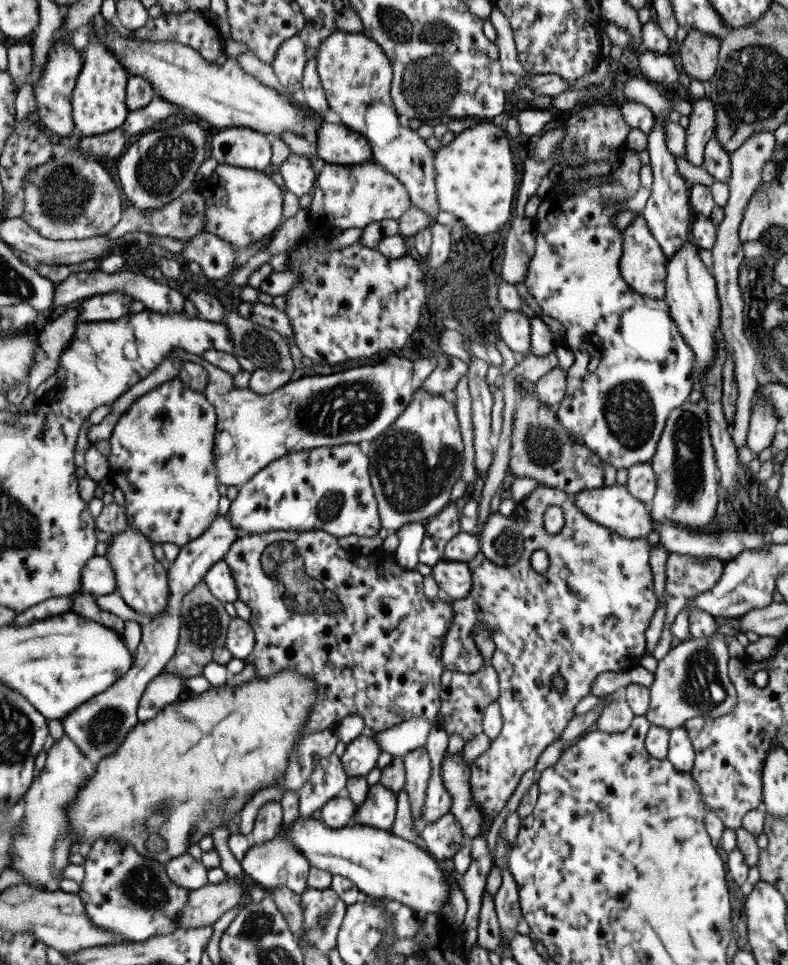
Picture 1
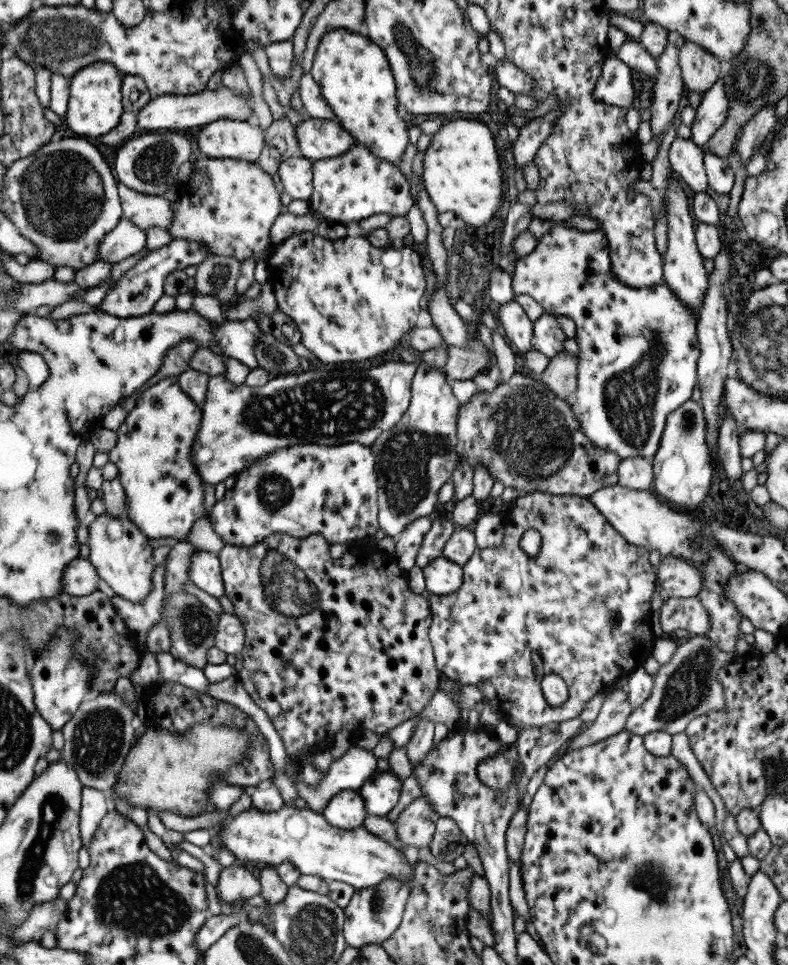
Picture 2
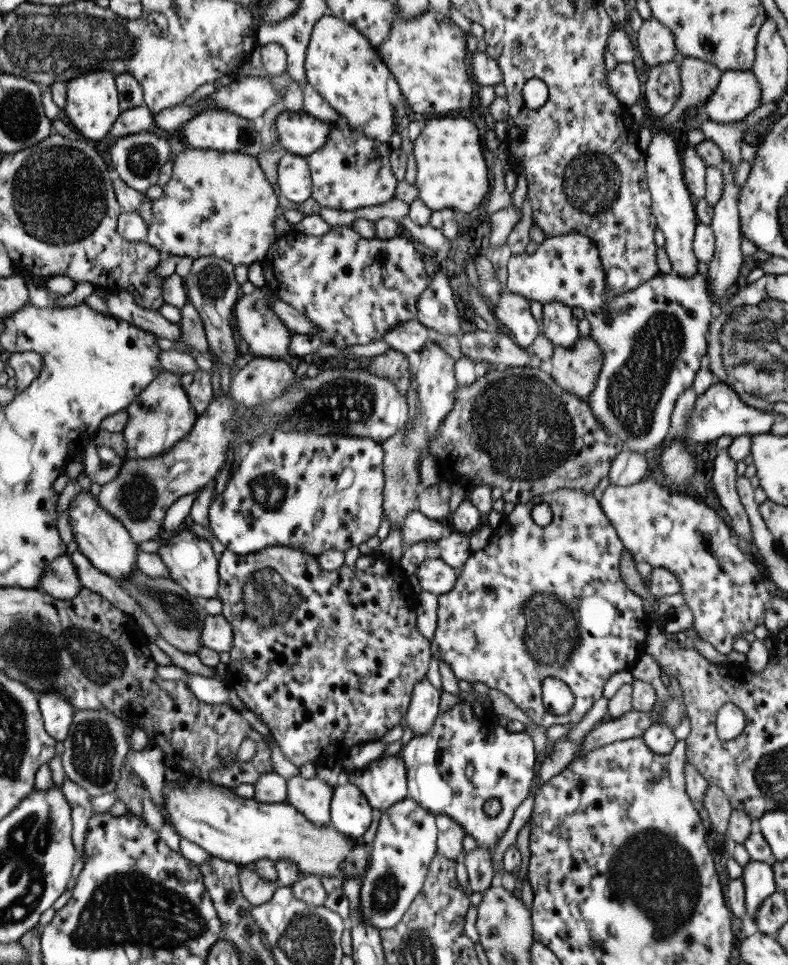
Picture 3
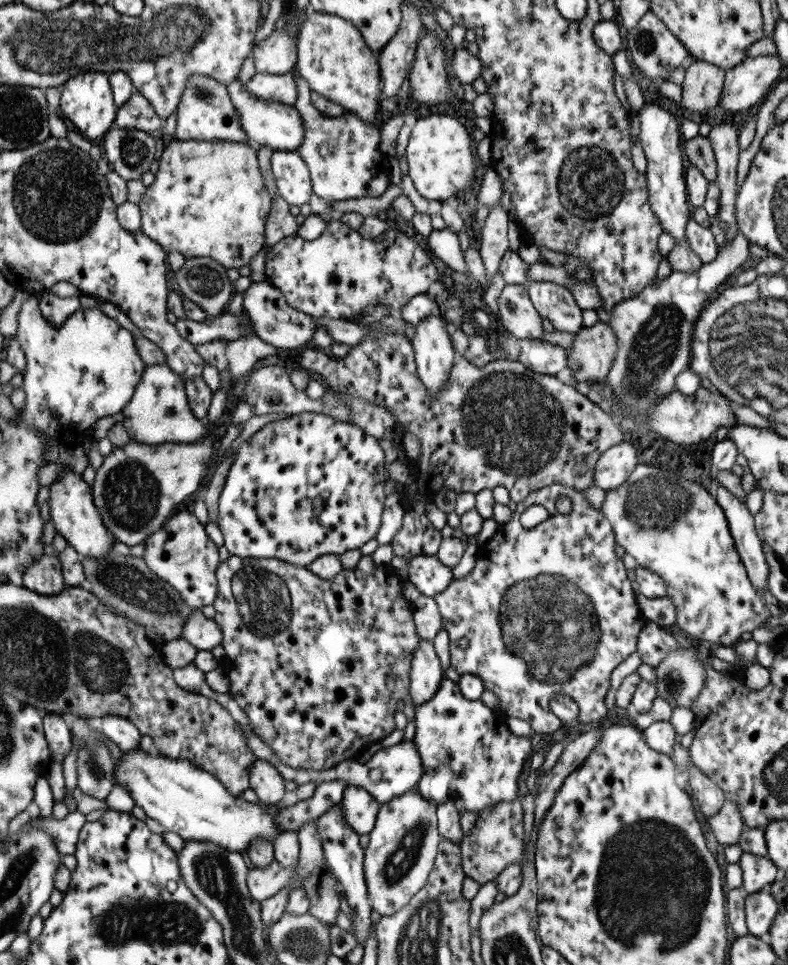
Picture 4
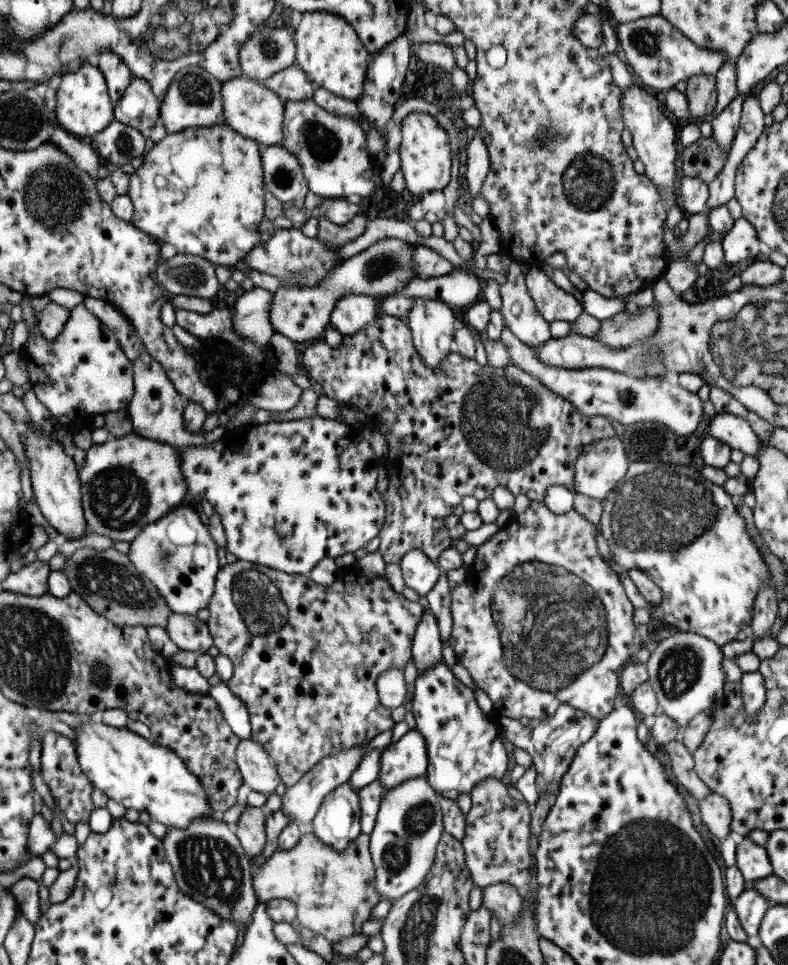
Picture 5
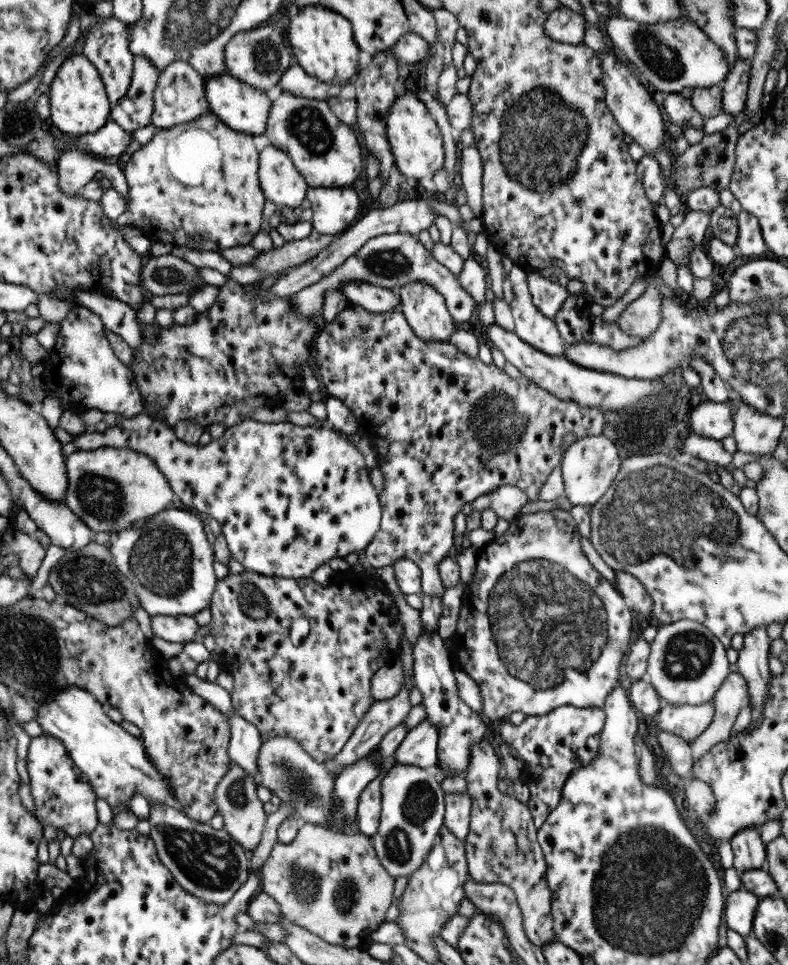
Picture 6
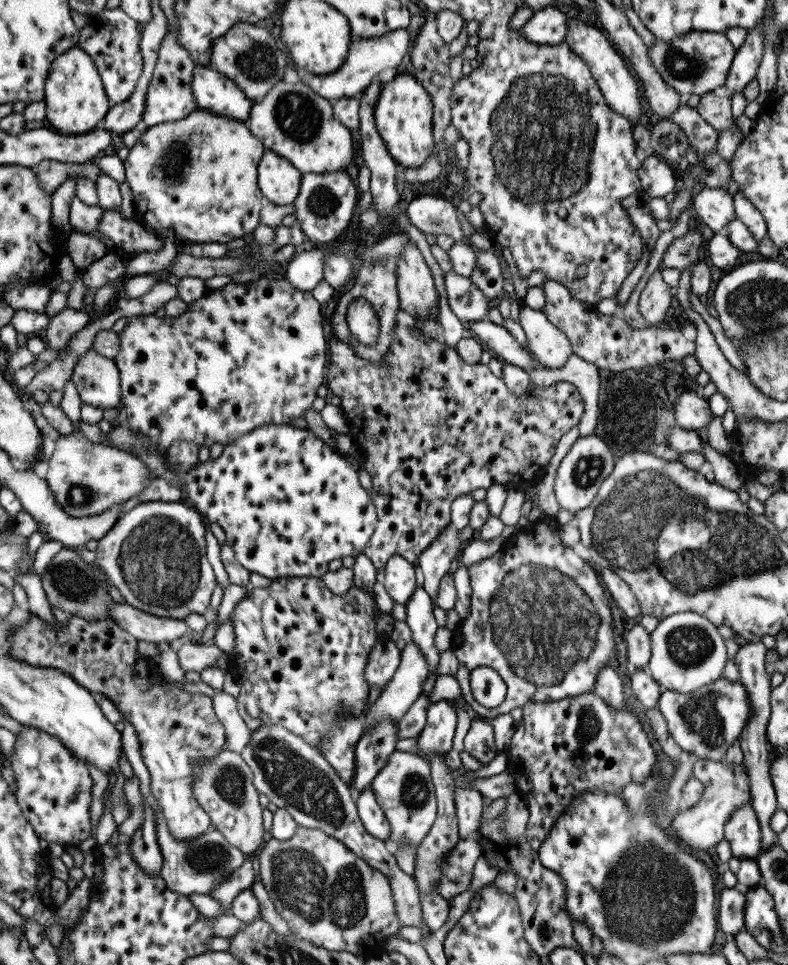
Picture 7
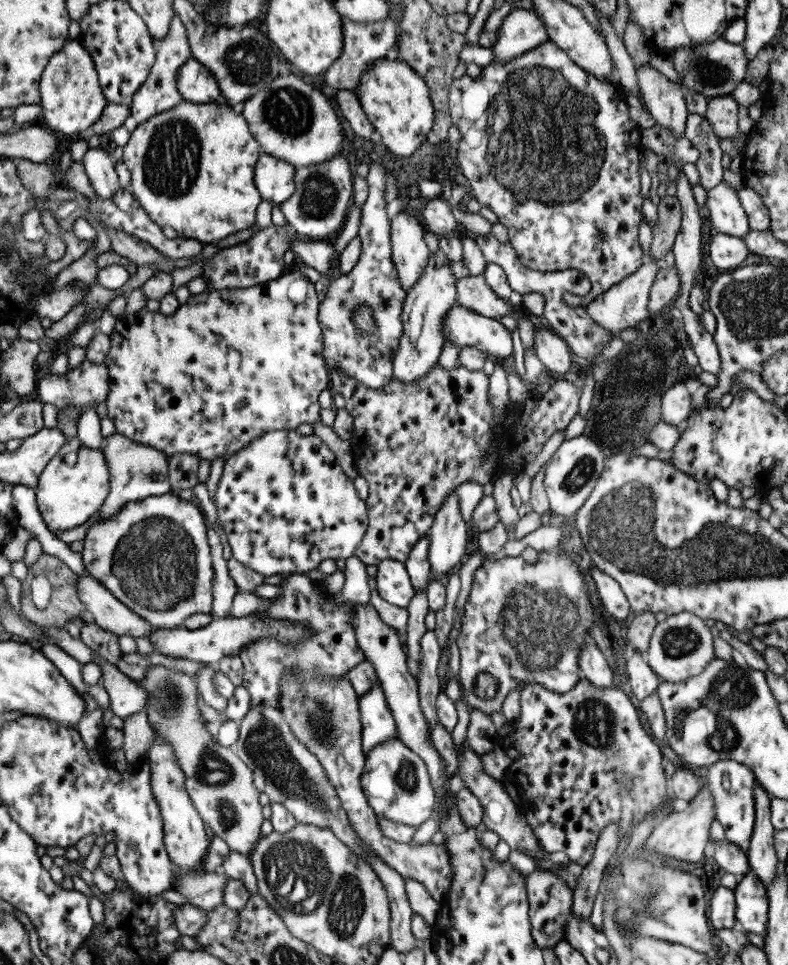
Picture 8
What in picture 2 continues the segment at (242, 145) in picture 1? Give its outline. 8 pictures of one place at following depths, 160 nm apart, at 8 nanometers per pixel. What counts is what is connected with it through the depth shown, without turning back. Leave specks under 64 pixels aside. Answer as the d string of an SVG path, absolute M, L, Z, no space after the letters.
M219 119L204 124L195 136L197 150L206 157L214 159L230 158L252 163L255 163L258 159L264 141L264 131L256 123L233 119Z

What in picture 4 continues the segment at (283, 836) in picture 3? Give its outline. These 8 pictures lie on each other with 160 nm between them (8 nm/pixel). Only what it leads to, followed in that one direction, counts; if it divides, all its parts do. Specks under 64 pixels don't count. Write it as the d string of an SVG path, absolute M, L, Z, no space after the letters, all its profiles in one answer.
M137 746L122 752L121 760L117 765L113 764L112 782L120 784L130 794L133 804L141 807L147 817L185 841L207 841L241 854L253 841L272 844L281 834L276 830L279 808L275 804L263 809L257 803L231 796L214 776L185 759L170 759L153 751L145 752Z

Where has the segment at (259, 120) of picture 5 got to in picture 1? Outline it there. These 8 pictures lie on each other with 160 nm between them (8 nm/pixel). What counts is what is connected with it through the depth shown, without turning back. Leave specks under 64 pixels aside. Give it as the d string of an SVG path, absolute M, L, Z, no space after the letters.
M323 121L311 140L324 163L356 165L373 161L367 139L346 126Z

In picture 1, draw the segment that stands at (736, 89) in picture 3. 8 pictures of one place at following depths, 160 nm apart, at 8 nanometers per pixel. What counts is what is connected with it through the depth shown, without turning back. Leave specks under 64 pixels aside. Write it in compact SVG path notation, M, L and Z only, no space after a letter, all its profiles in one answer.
M708 97L693 101L685 133L685 160L701 166L706 142L714 138L714 108Z

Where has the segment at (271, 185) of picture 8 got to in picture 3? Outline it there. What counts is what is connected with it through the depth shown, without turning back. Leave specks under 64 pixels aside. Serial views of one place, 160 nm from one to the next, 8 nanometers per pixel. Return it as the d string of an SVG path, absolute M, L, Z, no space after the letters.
M283 153L276 166L276 184L281 196L296 206L305 202L311 194L310 170L302 156Z

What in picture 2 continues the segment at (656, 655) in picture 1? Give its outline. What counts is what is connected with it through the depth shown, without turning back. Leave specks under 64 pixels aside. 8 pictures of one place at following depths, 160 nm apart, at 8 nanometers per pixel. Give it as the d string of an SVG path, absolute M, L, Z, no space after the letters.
M667 555L660 558L656 580L665 597L684 599L695 597L701 586L702 572L691 561Z

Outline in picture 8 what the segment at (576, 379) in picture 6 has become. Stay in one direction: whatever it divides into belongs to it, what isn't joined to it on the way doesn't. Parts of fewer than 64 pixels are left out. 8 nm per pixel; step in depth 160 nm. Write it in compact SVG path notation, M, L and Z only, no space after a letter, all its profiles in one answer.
M457 300L442 318L446 340L460 347L475 347L494 360L511 357L510 332L498 321L469 310Z

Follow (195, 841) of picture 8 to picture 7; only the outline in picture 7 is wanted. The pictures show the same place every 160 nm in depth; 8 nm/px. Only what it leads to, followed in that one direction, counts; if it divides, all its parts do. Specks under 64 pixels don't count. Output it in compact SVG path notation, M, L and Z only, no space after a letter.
M30 612L27 623L16 626L12 630L10 634L12 644L7 654L27 663L30 667L45 667L61 671L82 688L111 701L136 732L139 752L149 773L149 790L161 809L169 834L175 840L191 840L201 836L209 828L210 820L193 796L192 766L212 759L226 745L223 725L214 715L210 698L203 694L191 694L177 689L165 692L163 686L170 682L159 676L157 666L151 658L141 656L137 652L138 640L119 628L111 618L85 621L71 615L66 624L59 623L55 619L54 624L48 626L44 620Z

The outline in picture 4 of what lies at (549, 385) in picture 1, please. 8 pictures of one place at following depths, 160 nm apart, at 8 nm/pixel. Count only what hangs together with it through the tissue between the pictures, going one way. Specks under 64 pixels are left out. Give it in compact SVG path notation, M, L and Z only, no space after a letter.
M604 322L581 327L567 348L567 366L576 382L603 381L617 352L614 330Z

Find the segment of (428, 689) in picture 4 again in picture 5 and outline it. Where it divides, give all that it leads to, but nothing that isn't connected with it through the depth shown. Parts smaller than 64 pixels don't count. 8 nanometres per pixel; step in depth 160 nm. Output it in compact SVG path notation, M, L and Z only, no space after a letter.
M427 607L414 628L410 644L410 656L417 675L432 669L441 662L441 642L433 611Z

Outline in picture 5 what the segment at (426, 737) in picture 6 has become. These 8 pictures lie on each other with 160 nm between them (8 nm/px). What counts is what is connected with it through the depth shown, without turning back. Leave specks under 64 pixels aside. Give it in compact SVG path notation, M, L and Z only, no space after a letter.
M415 728L409 729L397 742L389 743L379 757L377 779L381 781L384 792L410 778L426 774L427 755L424 736Z

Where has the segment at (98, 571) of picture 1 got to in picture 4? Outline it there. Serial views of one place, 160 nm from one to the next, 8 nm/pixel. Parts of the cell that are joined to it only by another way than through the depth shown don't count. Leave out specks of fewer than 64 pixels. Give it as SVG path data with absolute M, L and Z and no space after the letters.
M41 556L22 572L23 588L41 595L57 595L68 586L61 577L61 564L55 556Z

